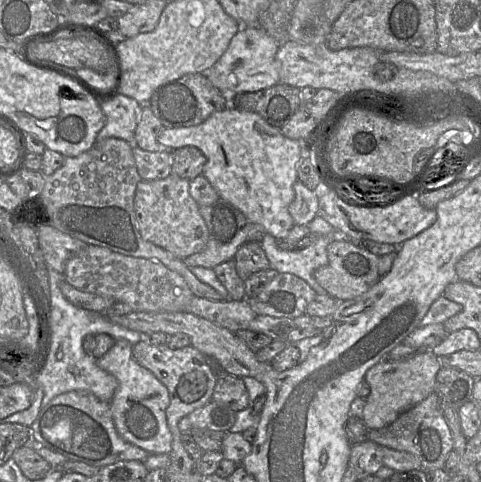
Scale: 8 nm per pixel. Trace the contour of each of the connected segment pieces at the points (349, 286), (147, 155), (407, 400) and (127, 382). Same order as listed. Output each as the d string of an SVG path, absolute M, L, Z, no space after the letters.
M337 237L327 247L328 264L315 270L313 276L327 293L338 301L353 300L366 293L380 279L380 257L350 240Z
M134 145L132 154L142 180L165 179L171 174L171 151L145 151Z
M422 350L402 361L383 359L370 368L364 378L370 386L370 395L363 410L363 421L368 431L389 426L402 413L425 400L436 389L436 376L440 368L441 360L432 350Z
M120 339L104 356L96 359L100 368L118 380L118 387L110 402L116 430L124 440L150 454L170 454L172 434L166 420L166 409L170 403L168 390L152 372L137 363L132 350L133 345L129 341Z

